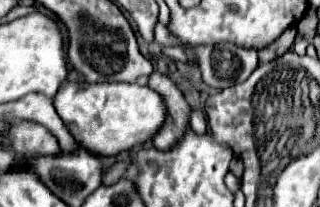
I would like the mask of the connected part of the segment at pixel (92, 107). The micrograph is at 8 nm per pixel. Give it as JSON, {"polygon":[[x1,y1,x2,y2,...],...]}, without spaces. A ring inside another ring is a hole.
{"polygon":[[64,80,54,96,54,108,74,140,92,154,116,156,134,144,150,140,162,120,166,118,166,106,148,86,122,84,122,82,70,82]]}

